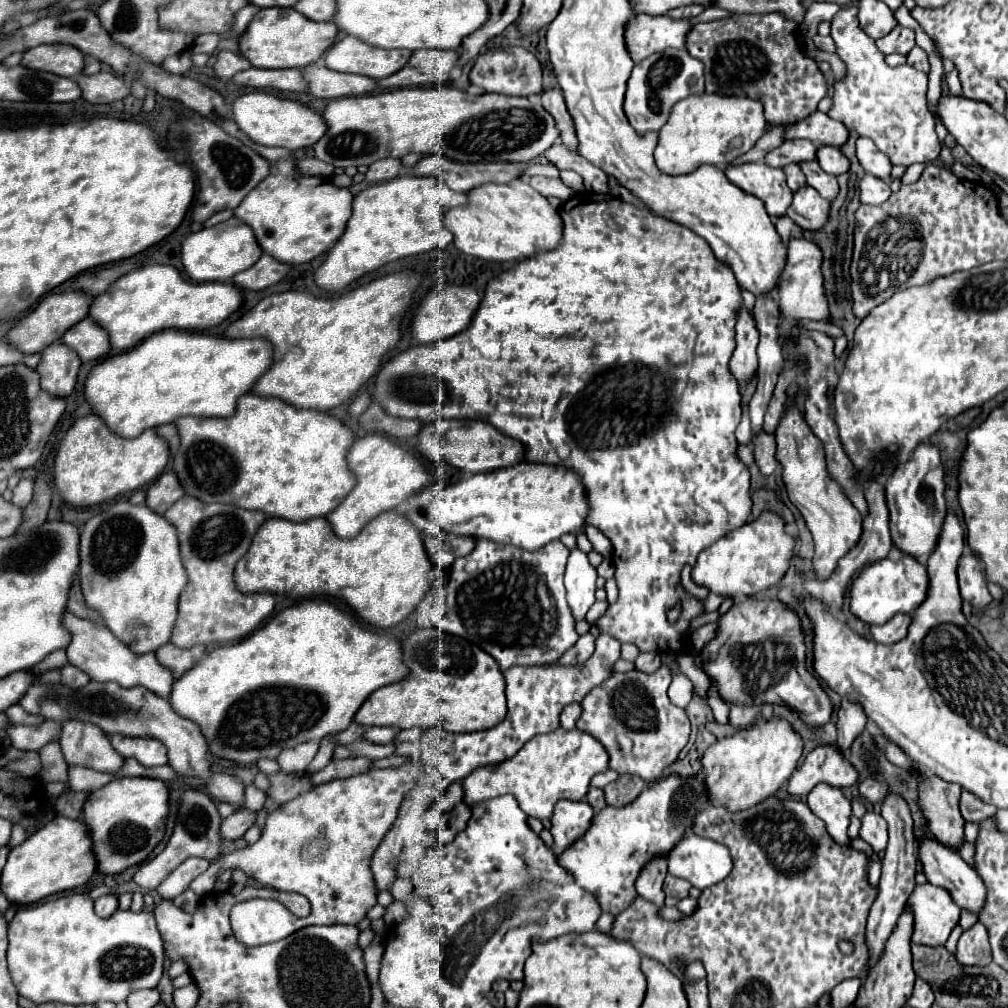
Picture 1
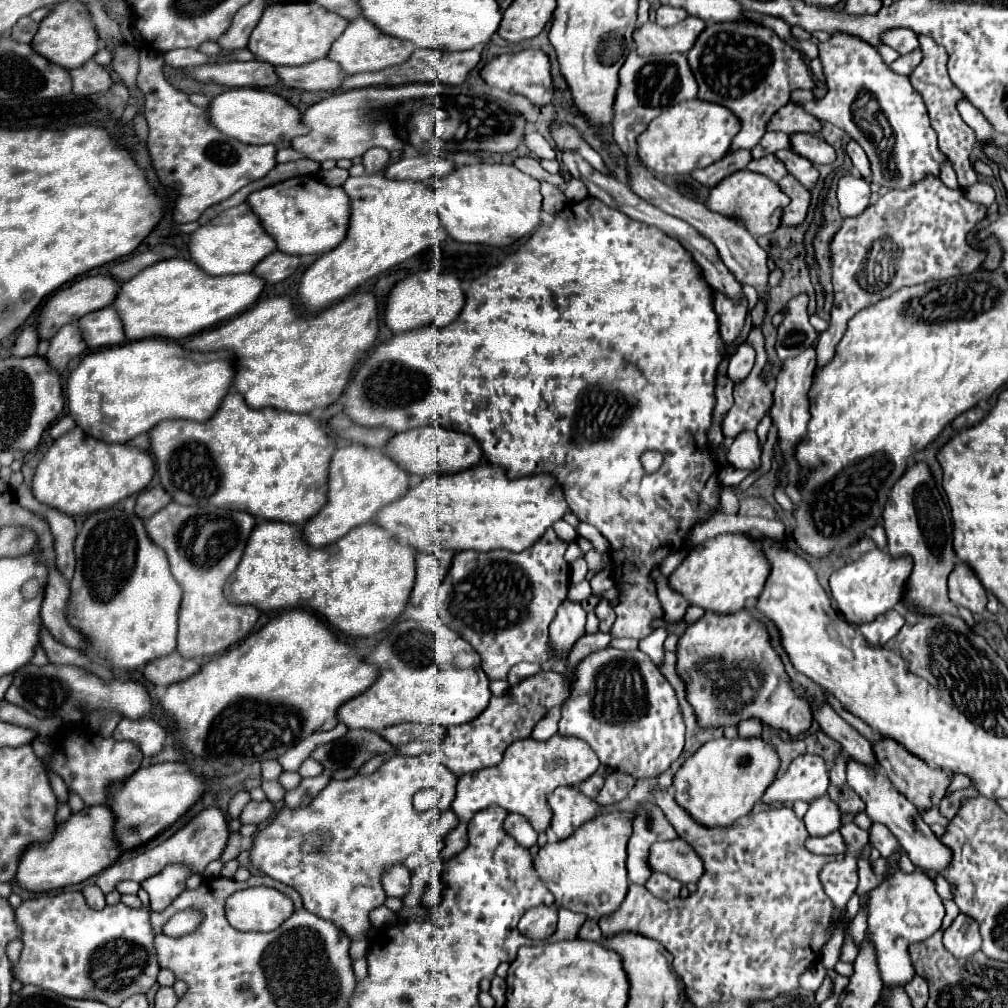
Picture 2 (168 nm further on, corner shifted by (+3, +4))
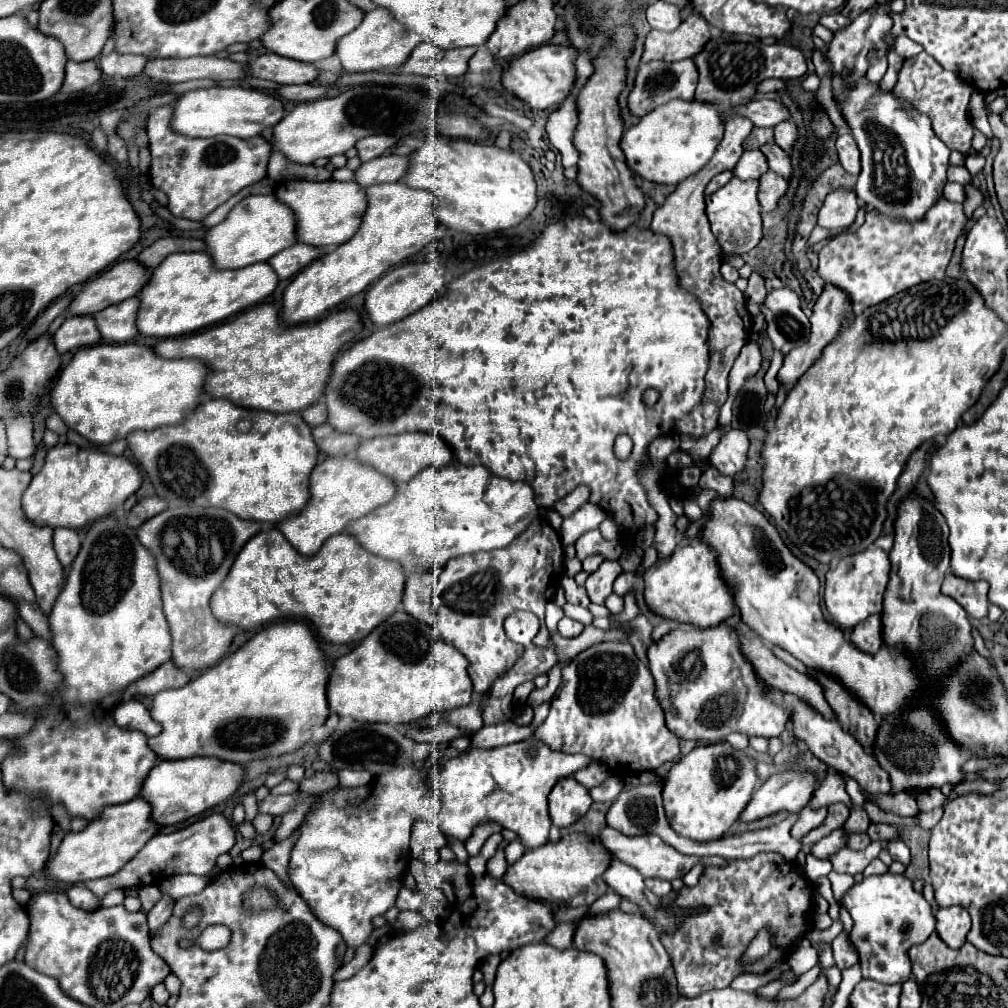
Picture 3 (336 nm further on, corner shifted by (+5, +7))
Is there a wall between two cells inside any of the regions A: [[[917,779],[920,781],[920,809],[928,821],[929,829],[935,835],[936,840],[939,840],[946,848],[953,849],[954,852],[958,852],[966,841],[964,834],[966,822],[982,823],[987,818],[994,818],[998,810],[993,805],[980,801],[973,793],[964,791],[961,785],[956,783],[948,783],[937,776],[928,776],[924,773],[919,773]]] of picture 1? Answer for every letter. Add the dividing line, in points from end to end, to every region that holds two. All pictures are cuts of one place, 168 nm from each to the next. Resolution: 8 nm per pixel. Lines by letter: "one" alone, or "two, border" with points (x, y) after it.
A: two, border (963, 791), (960, 793), (959, 808), (960, 815), (965, 822)

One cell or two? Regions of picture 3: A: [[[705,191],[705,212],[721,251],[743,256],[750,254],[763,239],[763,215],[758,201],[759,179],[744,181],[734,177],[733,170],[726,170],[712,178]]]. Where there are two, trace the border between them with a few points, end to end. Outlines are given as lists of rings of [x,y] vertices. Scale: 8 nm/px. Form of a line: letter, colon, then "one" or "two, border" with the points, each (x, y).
A: two, border (733, 177), (713, 192), (706, 194)

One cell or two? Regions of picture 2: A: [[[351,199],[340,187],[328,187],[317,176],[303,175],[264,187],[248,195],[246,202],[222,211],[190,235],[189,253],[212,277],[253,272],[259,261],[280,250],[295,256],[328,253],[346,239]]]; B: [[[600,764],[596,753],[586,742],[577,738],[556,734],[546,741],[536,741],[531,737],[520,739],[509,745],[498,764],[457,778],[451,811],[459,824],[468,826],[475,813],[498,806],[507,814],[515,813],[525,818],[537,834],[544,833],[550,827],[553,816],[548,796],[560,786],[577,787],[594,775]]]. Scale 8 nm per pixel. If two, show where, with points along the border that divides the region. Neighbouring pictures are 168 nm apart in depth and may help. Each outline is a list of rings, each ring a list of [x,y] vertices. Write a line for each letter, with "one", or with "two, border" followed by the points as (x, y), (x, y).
A: two, border (246, 202), (275, 241), (277, 249)
B: one

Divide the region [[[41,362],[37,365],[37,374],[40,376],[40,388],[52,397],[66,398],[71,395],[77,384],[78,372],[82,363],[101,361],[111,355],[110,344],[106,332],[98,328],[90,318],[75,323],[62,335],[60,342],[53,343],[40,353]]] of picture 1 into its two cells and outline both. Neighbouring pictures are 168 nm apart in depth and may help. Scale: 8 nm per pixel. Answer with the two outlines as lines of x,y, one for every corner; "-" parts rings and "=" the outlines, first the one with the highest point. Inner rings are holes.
90,318
75,323
62,335
60,342
77,353
82,363
101,361
111,355
110,344
106,332
98,328
=
56,342
40,354
41,362
36,370
41,390
52,397
69,397
77,384
77,374
82,365
77,353

